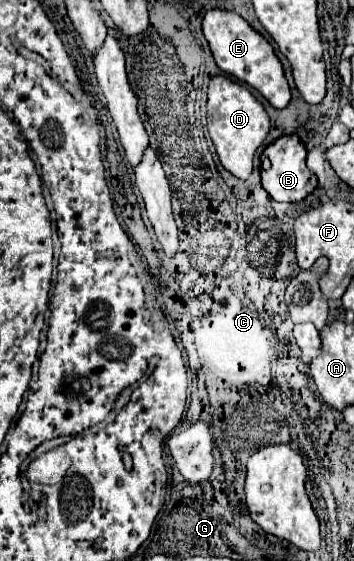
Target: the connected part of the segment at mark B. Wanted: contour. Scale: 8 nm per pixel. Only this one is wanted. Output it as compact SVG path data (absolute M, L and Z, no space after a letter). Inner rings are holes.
M281 136L273 140L265 148L265 158L271 162L269 170L261 170L261 184L269 192L269 196L277 202L299 202L307 194L311 194L317 188L317 176L307 168L305 164L305 144L299 140L299 136Z

